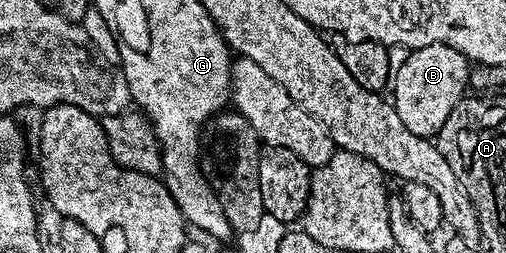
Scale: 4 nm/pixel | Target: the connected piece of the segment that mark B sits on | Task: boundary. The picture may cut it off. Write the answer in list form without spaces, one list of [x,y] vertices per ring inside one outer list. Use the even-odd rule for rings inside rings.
[[[448,46],[423,47],[411,51],[407,57],[400,71],[394,74],[394,85],[391,87],[394,109],[412,134],[431,139],[442,124],[446,124],[446,116],[450,116],[452,109],[465,97],[470,62],[462,52]]]

